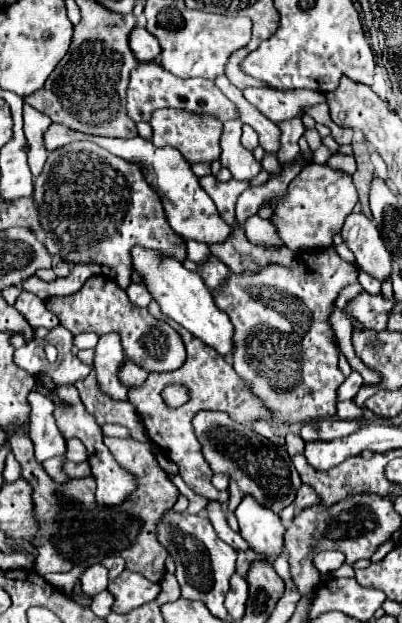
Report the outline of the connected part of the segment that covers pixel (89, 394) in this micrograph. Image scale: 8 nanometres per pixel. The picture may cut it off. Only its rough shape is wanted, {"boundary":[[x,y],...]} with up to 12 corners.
{"boundary":[[93,371],[75,387],[101,427],[121,423],[147,439],[133,405],[97,389]]}

